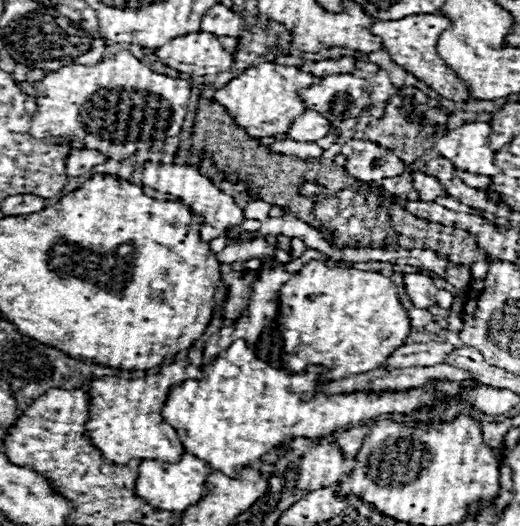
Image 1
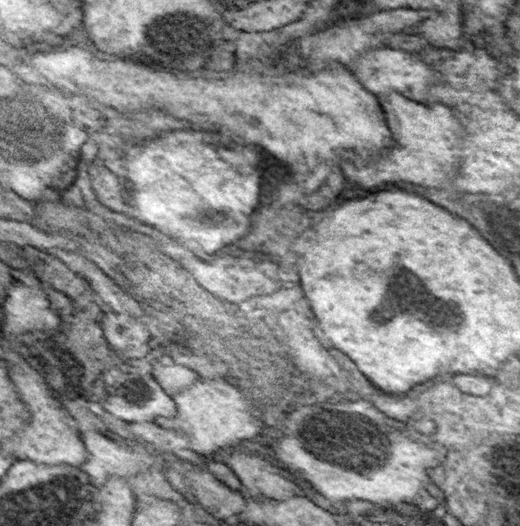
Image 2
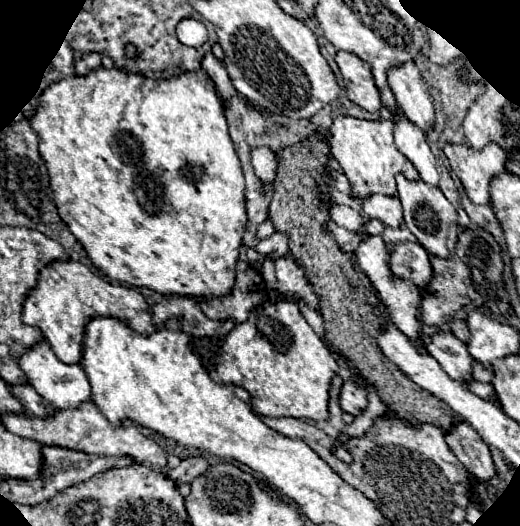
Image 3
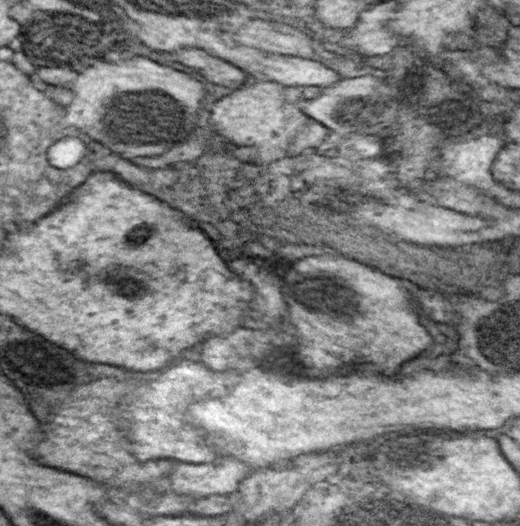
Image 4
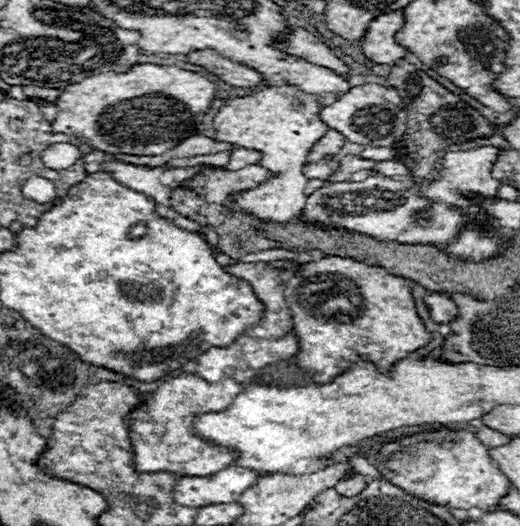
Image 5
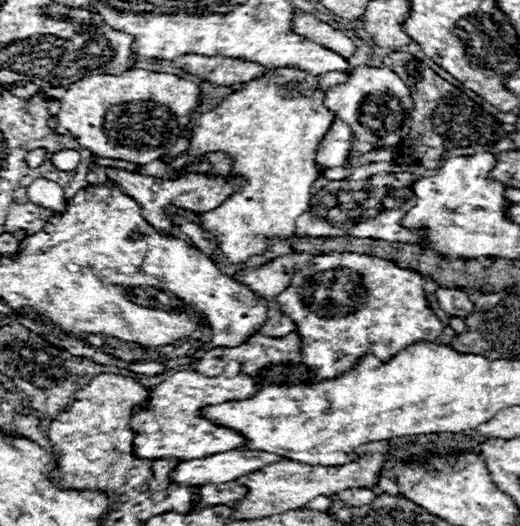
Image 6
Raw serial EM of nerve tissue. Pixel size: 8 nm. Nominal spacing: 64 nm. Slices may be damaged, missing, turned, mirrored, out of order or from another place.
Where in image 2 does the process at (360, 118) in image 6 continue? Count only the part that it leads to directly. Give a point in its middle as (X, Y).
(132, 396)

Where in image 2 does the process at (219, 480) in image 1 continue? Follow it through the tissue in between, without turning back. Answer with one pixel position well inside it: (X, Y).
(346, 43)

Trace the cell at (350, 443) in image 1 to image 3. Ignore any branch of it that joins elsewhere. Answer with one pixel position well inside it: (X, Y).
(192, 468)

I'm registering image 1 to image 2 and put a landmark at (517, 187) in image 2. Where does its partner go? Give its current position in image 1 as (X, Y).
(33, 406)

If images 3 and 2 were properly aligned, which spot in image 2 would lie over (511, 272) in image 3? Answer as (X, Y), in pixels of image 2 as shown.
(37, 378)

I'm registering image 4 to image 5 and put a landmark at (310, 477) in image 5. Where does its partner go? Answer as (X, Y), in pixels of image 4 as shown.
(311, 473)

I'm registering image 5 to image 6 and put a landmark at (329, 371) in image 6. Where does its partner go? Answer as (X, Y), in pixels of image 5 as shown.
(331, 377)

